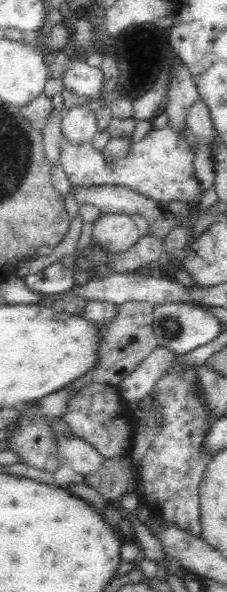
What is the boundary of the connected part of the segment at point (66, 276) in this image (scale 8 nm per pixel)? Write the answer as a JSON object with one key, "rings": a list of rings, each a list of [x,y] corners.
{"rings":[[[58,261],[23,279],[27,288],[37,294],[57,295],[74,286],[73,271],[73,268],[64,267]]]}

